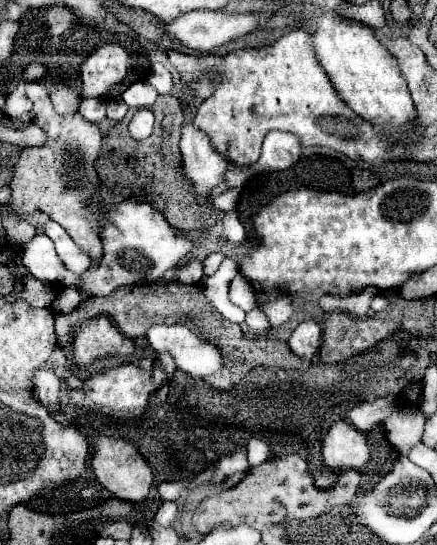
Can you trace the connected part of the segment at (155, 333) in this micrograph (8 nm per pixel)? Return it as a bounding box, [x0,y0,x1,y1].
[146,325,224,379]

